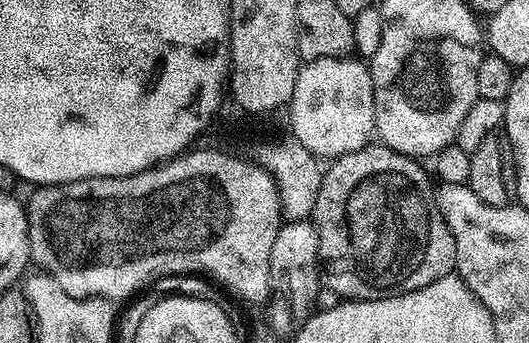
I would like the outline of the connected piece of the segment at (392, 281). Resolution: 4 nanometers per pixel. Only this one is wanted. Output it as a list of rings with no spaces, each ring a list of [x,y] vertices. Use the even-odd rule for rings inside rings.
[[[371,142],[364,145],[360,150],[352,150],[352,154],[344,154],[331,161],[323,171],[320,182],[319,194],[316,196],[314,211],[312,213],[312,225],[318,235],[318,259],[321,271],[324,273],[325,287],[336,290],[336,294],[343,301],[347,300],[383,300],[393,296],[402,296],[405,292],[420,290],[440,278],[451,275],[456,268],[456,242],[452,238],[450,228],[442,217],[438,208],[438,197],[435,185],[430,185],[432,176],[421,168],[417,159],[402,156],[399,152],[393,152],[381,142]]]

